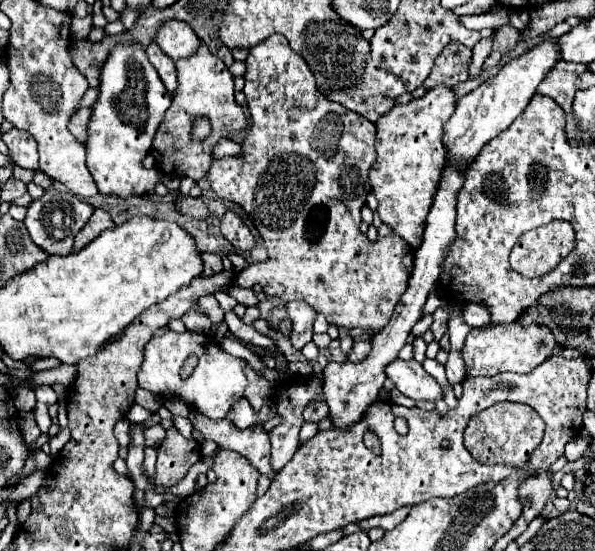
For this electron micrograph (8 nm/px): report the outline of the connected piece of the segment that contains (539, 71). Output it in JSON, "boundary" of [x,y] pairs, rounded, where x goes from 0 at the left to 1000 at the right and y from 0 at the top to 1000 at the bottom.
{"boundary":[[[921,67],[901,85],[894,85],[891,93],[884,93],[881,100],[874,100],[871,107],[861,107],[857,114],[850,114],[830,140],[817,143],[803,162],[770,180],[766,201],[750,220],[746,241],[743,241],[746,245],[743,260],[750,263],[750,274],[753,274],[753,296],[780,299],[797,292],[807,270],[824,252],[830,252],[840,238],[857,230],[861,220],[884,198],[884,191],[897,176],[904,151],[918,140],[918,132],[938,111],[938,96],[941,93],[934,74]]]}

